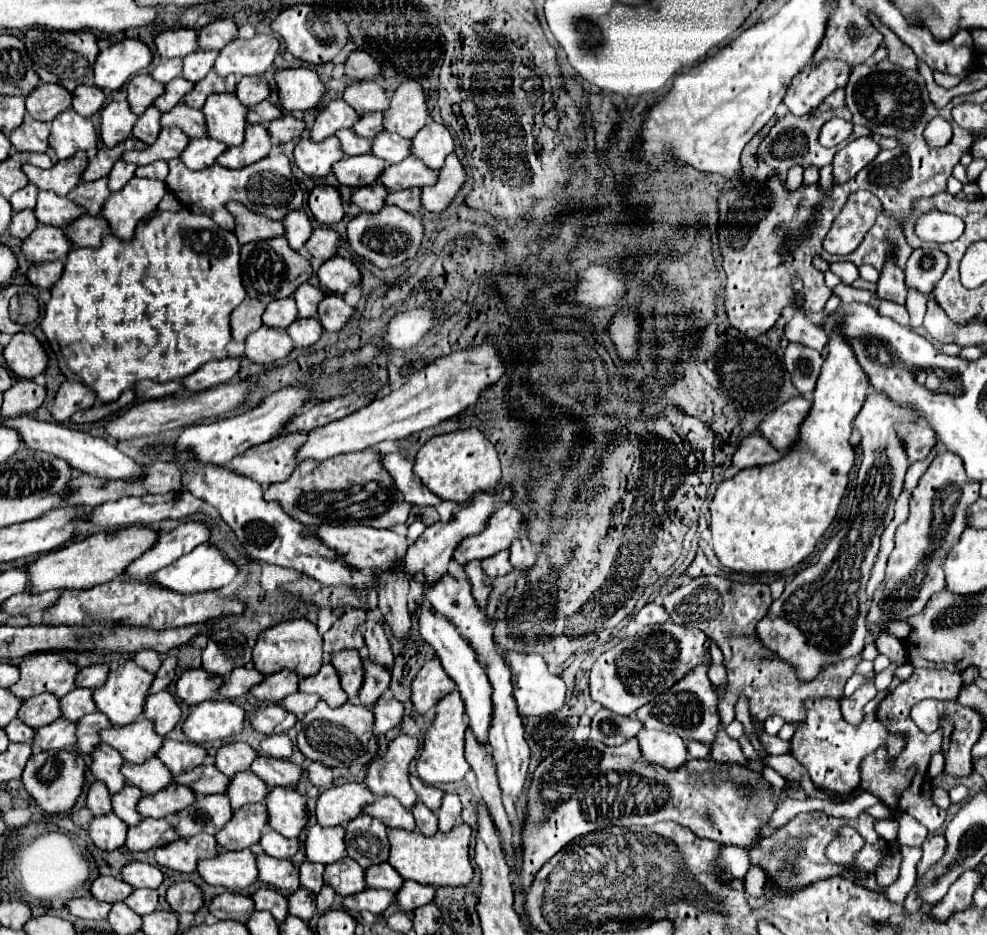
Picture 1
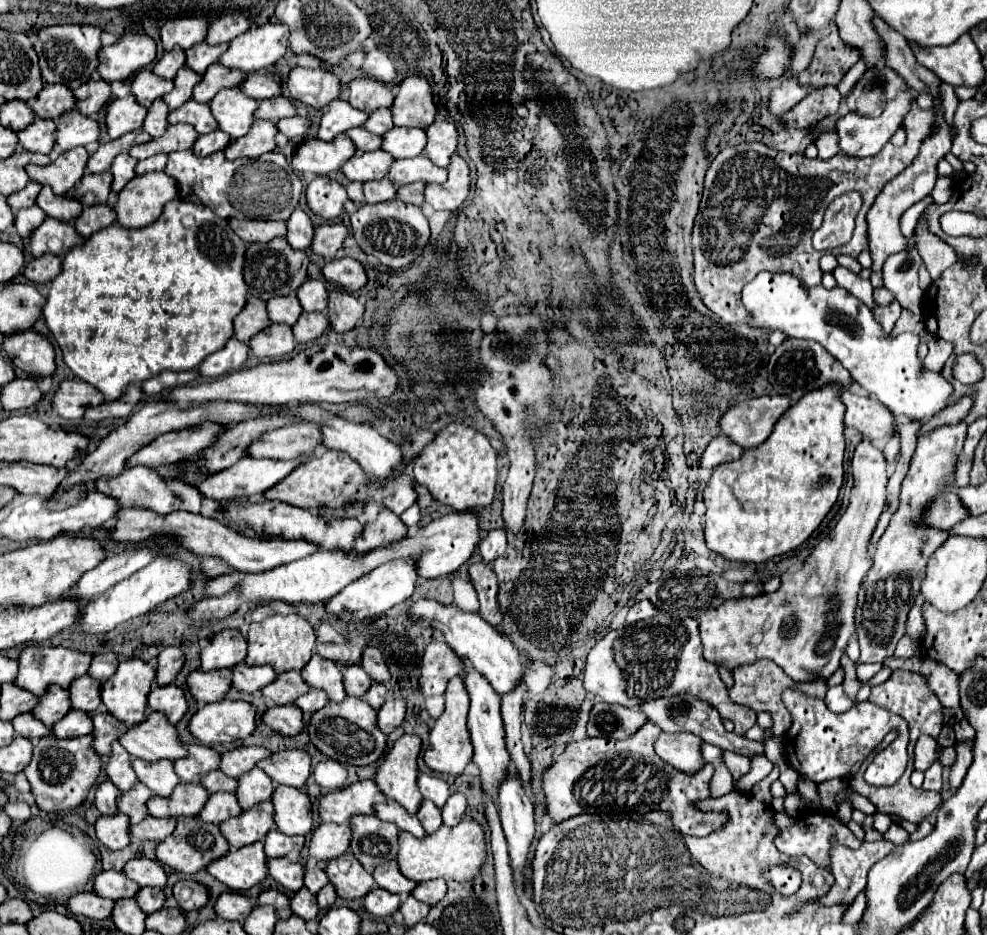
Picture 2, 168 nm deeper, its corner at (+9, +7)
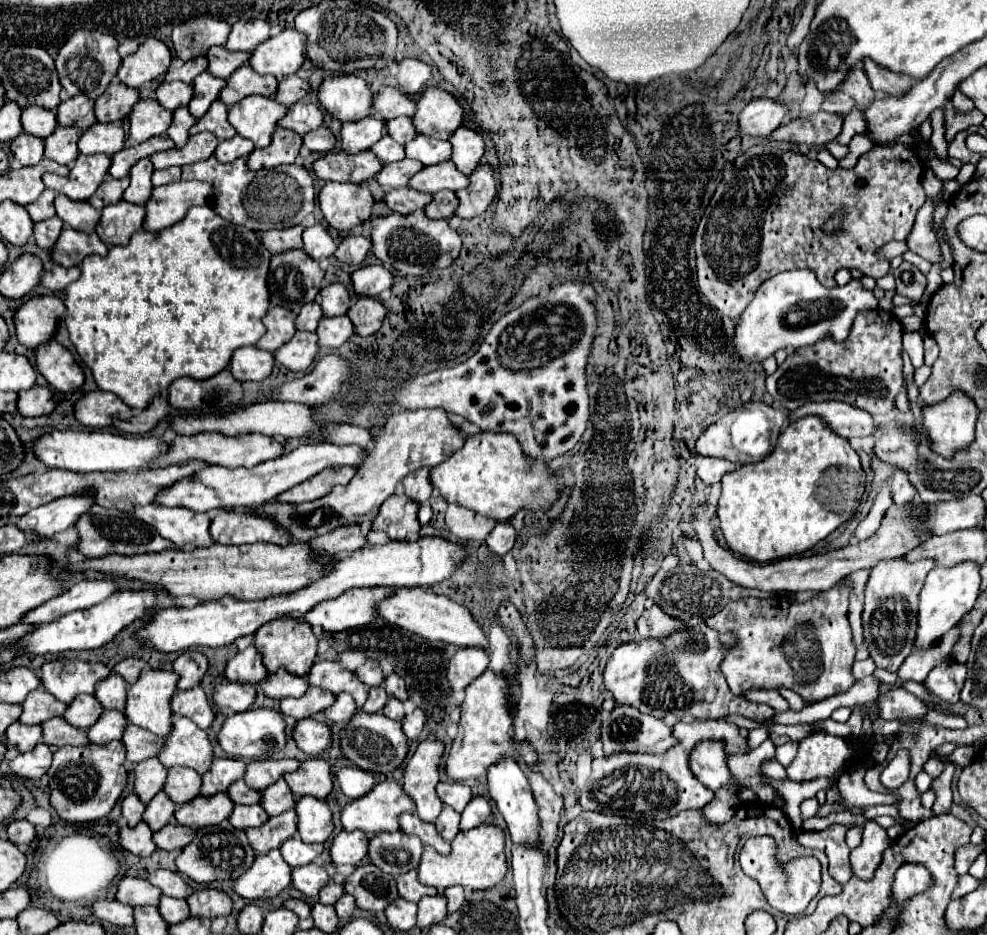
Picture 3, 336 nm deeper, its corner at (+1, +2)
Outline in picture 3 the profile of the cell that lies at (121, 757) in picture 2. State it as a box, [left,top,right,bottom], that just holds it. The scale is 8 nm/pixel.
[134,759,168,803]

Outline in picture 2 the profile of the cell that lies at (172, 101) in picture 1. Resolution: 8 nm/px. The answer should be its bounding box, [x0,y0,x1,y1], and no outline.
[162,70,200,110]

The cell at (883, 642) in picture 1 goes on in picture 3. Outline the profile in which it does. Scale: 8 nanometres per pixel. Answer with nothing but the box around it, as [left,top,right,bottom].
[926,661,966,703]

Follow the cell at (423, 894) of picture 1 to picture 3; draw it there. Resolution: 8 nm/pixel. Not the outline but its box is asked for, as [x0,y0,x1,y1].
[444,885,466,913]

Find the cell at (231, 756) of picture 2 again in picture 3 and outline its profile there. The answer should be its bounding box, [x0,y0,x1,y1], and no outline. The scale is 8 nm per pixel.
[244,759,300,791]

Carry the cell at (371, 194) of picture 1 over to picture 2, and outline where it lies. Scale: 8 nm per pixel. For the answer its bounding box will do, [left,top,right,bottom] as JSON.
[364,178,396,204]

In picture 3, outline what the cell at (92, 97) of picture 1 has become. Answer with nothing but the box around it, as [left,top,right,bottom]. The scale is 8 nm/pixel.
[96,79,140,123]

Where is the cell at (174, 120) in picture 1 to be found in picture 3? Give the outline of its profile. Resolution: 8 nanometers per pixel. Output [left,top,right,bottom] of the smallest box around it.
[190,101,236,141]

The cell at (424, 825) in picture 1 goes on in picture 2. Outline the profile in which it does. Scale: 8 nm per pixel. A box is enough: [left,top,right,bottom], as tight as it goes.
[416,800,442,834]

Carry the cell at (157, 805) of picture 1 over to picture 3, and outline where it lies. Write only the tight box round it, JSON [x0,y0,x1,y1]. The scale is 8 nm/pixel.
[174,793,234,827]

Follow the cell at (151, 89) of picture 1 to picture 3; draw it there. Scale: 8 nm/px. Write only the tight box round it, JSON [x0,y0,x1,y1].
[154,81,194,111]

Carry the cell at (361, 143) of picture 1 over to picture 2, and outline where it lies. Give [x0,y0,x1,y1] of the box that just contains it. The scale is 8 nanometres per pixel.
[346,128,382,152]

